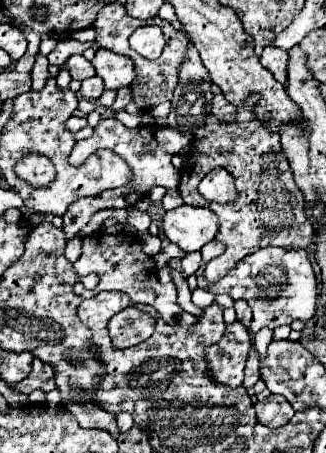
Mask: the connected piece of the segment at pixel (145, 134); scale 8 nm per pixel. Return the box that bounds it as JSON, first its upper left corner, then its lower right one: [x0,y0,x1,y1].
[63,118,193,240]

